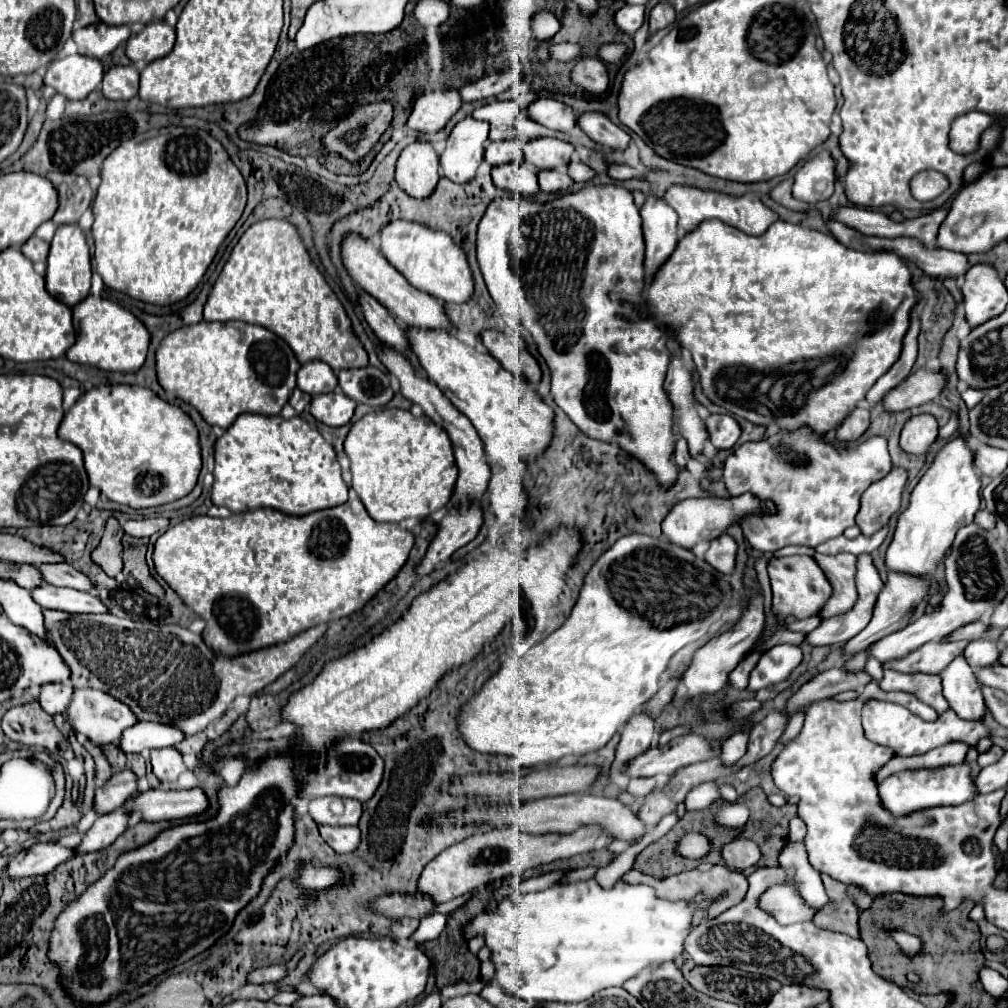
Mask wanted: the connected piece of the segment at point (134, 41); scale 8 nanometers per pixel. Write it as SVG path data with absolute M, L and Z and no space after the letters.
M164 19L148 23L138 35L132 35L126 43L126 55L136 63L150 63L172 51L176 41L176 31Z

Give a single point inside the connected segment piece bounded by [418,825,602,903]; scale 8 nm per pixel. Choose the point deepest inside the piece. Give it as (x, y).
(483, 857)

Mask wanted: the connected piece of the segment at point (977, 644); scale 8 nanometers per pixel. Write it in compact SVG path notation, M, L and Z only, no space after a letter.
M972 641L964 649L964 657L972 669L982 669L998 663L998 647L994 641Z

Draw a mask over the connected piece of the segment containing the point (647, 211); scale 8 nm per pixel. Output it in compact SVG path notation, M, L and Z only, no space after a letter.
M646 195L646 203L642 205L640 215L642 215L644 241L646 241L644 265L648 279L676 249L680 231L678 231L676 211L656 195Z

